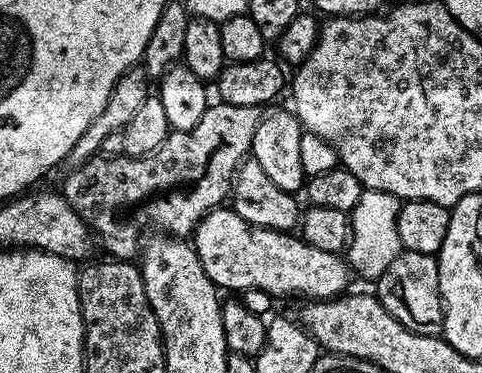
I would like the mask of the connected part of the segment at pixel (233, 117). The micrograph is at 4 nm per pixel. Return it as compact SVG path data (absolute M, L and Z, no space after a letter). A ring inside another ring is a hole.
M222 100L216 103L216 106L215 103L208 105L205 116L201 116L193 128L168 133L167 138L148 154L118 156L119 158L94 156L80 166L68 169L61 193L79 213L82 222L93 231L98 245L100 242L111 253L108 255L112 259L134 259L140 253L143 229L146 226L156 226L159 229L156 231L167 236L194 235L196 224L210 210L216 209L222 203L219 202L222 198L224 201L228 197L235 169L251 153L253 132L257 132L261 110L258 106L229 104Z

